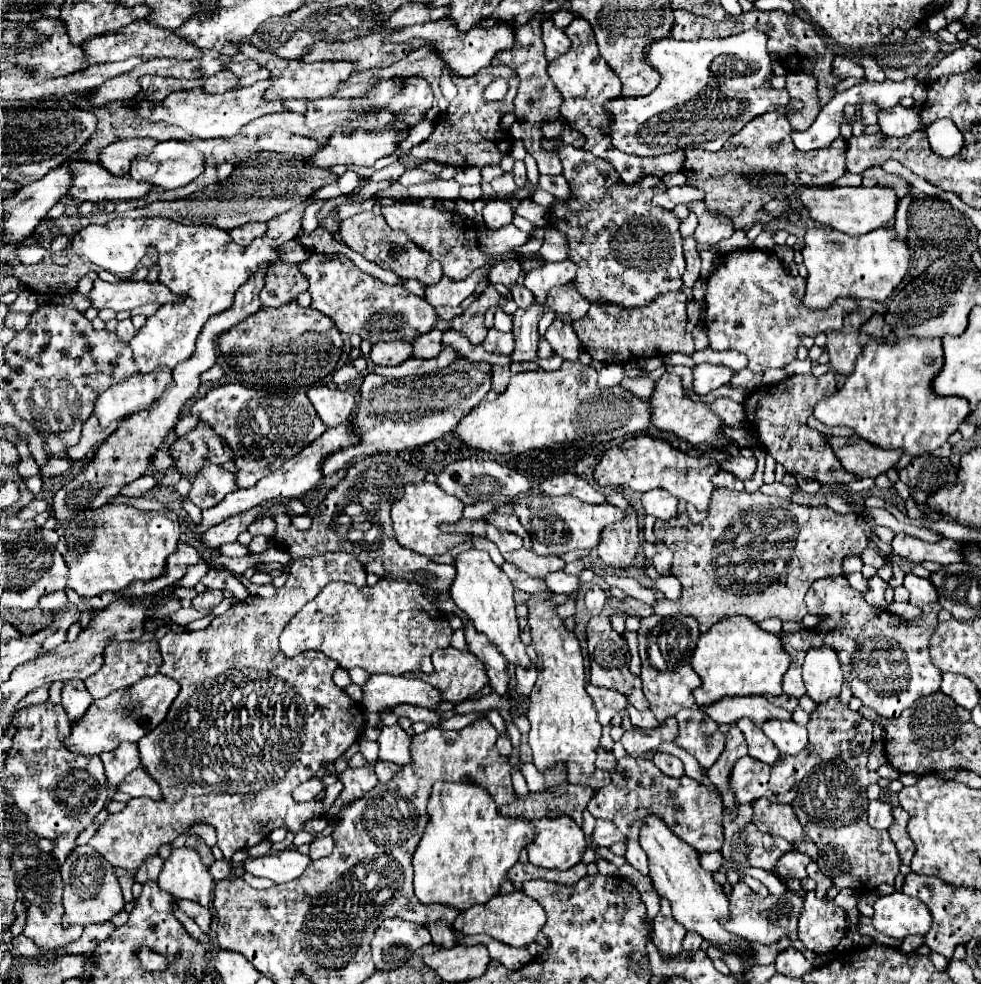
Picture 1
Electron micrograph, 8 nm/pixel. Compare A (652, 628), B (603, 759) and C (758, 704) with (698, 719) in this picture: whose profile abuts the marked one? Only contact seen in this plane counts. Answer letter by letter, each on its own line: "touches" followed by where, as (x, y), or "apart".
A: touches (684, 708)
B: apart
C: touches (710, 717)

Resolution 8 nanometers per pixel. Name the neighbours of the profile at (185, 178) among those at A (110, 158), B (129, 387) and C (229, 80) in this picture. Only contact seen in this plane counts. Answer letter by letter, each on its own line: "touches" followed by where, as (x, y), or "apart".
A: touches (141, 156)
B: apart
C: apart

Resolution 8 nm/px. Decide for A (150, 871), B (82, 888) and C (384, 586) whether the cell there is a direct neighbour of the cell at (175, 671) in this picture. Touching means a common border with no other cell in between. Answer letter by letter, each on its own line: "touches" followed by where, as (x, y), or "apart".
A: touches (145, 859)
B: touches (101, 855)
C: touches (299, 610)

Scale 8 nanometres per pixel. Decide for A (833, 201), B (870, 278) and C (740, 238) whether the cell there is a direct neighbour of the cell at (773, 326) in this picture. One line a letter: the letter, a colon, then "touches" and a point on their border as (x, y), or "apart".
A: apart
B: touches (826, 307)
C: touches (731, 252)

